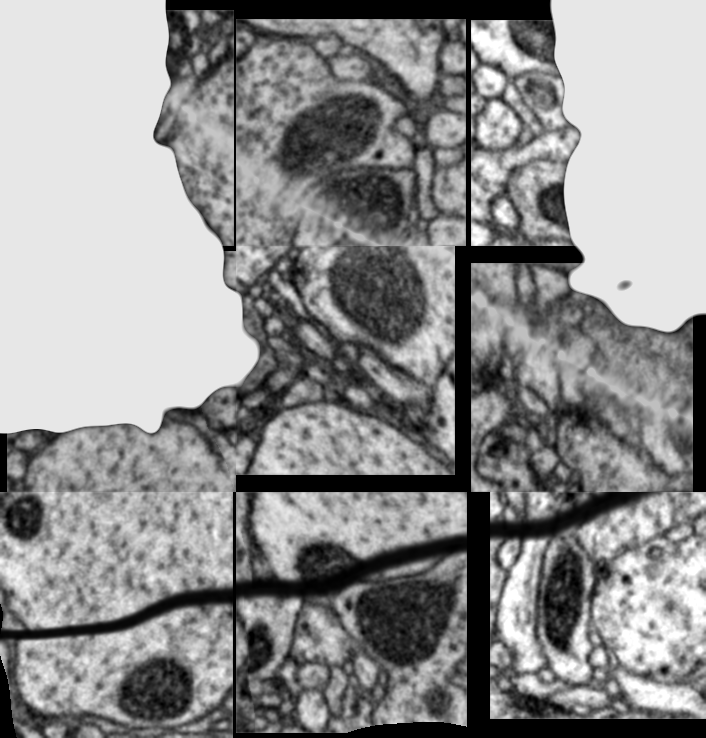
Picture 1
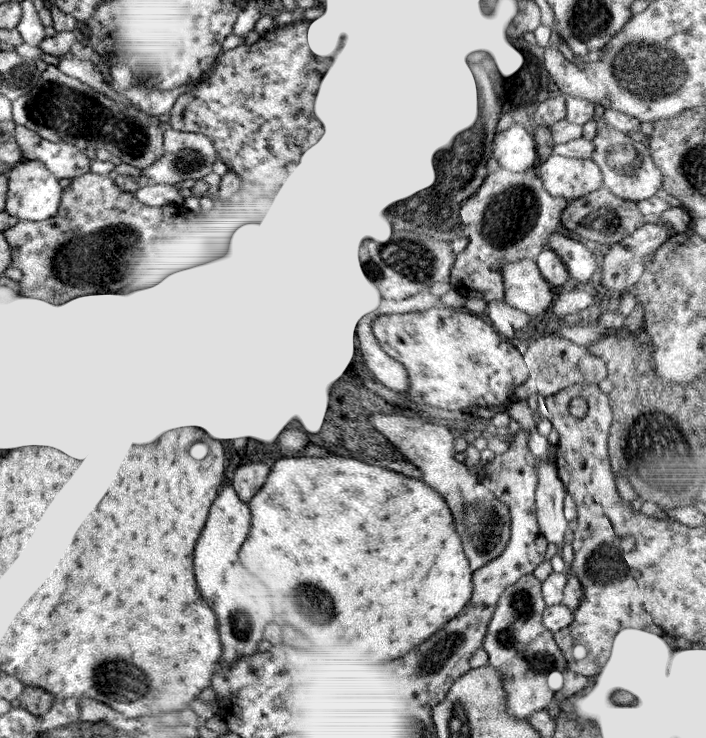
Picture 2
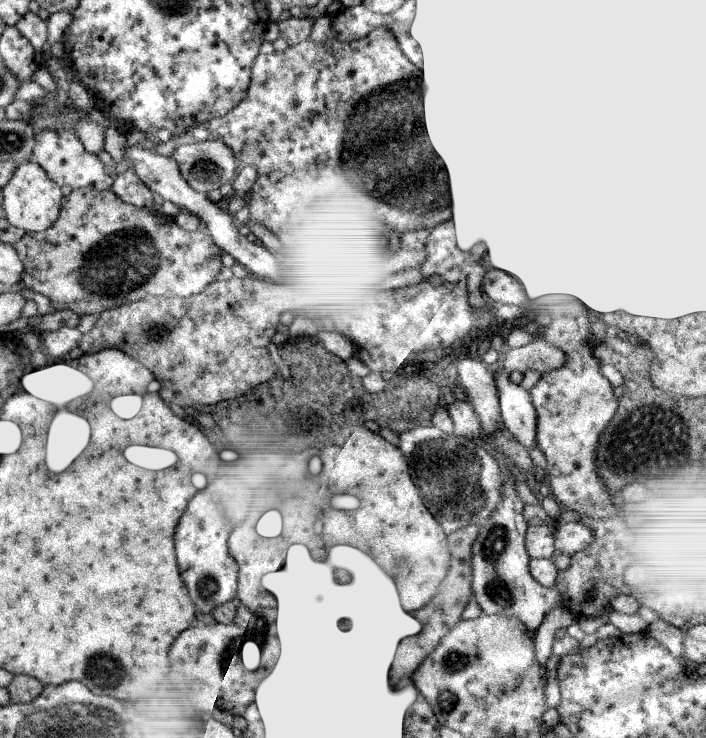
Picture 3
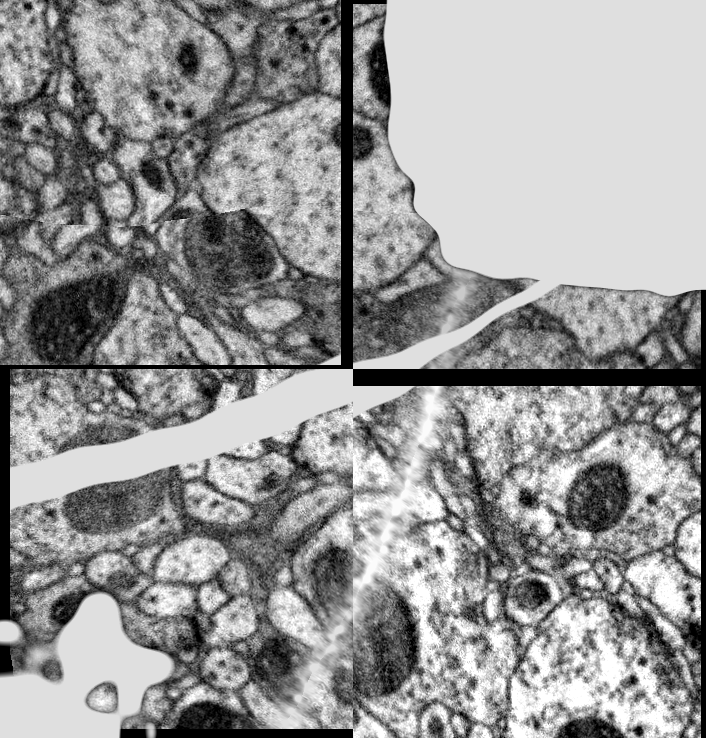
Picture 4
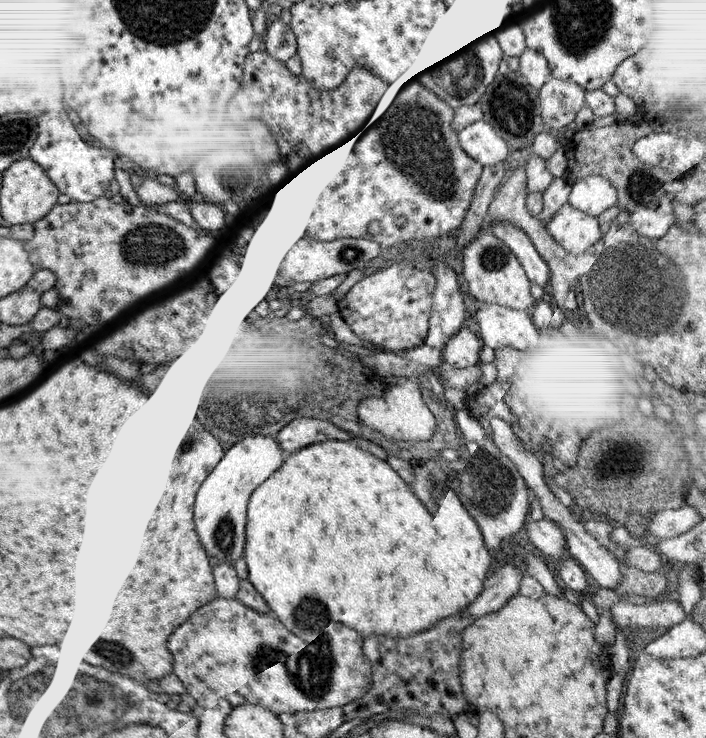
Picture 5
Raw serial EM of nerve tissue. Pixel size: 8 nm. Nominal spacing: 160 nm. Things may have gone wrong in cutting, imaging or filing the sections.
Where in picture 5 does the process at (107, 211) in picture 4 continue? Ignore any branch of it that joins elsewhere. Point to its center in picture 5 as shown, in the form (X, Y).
(545, 536)

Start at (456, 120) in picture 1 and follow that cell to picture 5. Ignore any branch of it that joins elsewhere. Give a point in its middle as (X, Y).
(479, 140)

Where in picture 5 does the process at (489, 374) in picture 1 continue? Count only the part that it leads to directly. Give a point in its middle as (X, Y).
(388, 309)

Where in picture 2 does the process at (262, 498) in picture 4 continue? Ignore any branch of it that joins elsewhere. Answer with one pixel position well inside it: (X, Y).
(523, 287)

